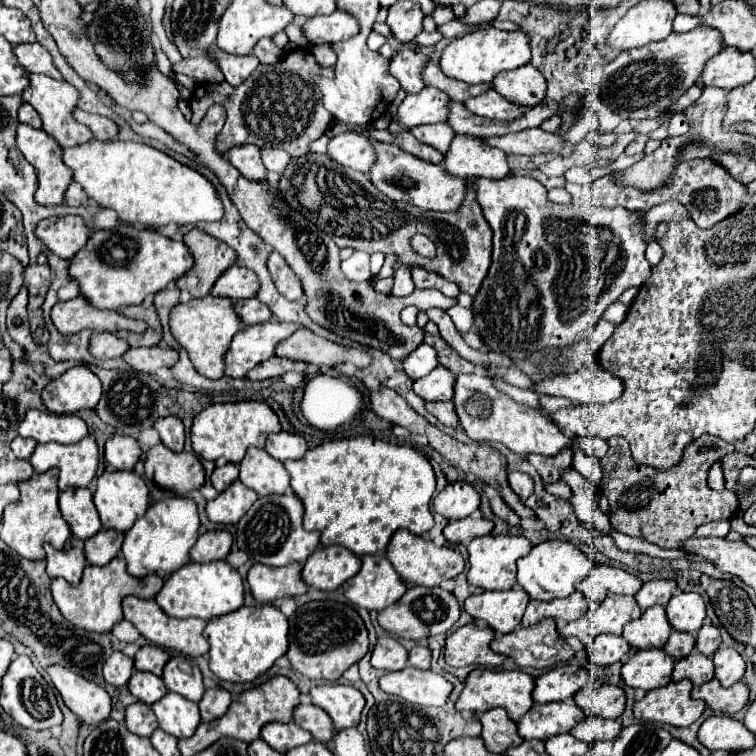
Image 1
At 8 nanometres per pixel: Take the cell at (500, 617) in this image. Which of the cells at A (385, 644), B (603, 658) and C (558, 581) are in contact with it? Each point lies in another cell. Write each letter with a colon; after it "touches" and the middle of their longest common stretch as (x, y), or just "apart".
A: apart
B: apart
C: touches (524, 590)

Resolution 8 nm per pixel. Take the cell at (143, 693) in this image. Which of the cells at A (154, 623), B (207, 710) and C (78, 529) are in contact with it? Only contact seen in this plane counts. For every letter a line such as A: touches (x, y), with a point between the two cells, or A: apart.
A: apart
B: apart
C: apart

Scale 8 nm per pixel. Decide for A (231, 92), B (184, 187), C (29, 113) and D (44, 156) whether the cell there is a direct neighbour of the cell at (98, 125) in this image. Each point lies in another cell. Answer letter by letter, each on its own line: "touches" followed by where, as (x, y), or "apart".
A: apart
B: touches (103, 140)
C: apart
D: apart

